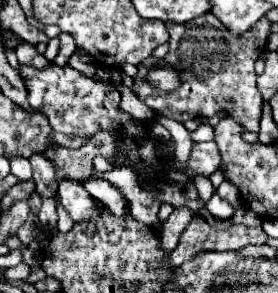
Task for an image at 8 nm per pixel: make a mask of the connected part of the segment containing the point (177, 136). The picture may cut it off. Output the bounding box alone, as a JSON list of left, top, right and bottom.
[159,115,193,166]

